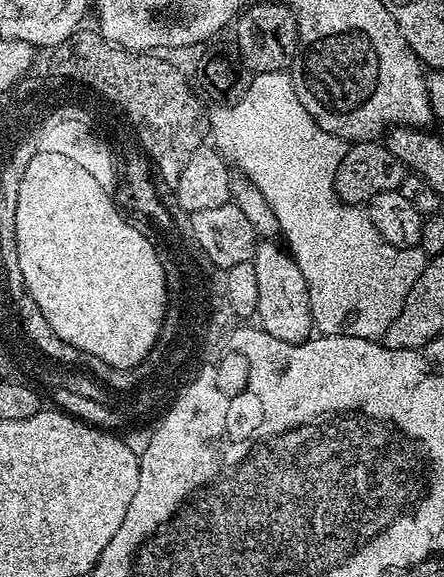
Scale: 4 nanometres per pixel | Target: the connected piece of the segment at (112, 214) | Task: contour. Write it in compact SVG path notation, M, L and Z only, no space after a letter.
M41 152L40 155L32 156L28 160L28 168L24 168L24 176L20 180L20 196L16 200L16 248L19 254L20 272L24 289L32 300L36 300L36 308L44 312L44 320L52 324L52 332L60 340L66 341L72 346L88 356L96 356L104 364L111 365L114 369L128 370L138 363L138 358L142 358L148 349L148 343L154 342L154 334L162 327L165 320L168 293L166 289L164 268L158 259L159 247L153 241L151 243L132 223L126 222L126 214L116 205L111 191L101 187L92 178L91 173L87 173L83 168L68 157L59 153Z

